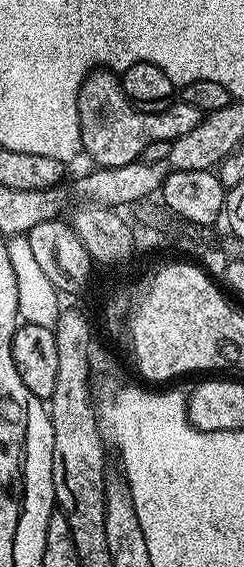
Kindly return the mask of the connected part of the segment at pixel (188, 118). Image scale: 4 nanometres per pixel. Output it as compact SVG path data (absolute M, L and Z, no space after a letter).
M95 69L86 76L78 96L78 114L85 156L90 156L95 161L93 164L100 169L124 167L139 160L148 143L180 139L180 135L188 135L188 131L199 125L204 116L196 107L178 107L164 113L145 113L143 109L131 105L124 95L121 80L108 69Z

